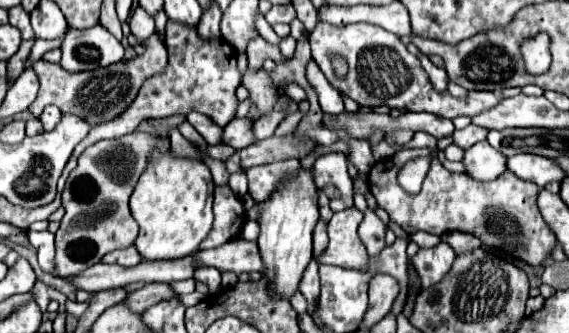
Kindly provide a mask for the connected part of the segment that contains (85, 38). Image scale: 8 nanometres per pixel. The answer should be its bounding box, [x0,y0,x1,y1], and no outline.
[60,24,124,72]

